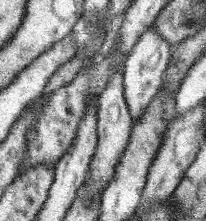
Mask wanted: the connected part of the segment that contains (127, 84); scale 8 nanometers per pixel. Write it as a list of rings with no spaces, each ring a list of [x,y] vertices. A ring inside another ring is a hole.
[[[154,22],[150,28],[147,28],[146,32],[139,38],[138,44],[135,44],[130,56],[127,56],[127,60],[125,60],[123,94],[133,124],[143,115],[143,111],[147,109],[151,99],[159,92],[171,59],[173,46],[167,42],[167,39],[161,37],[161,33],[155,27]]]

